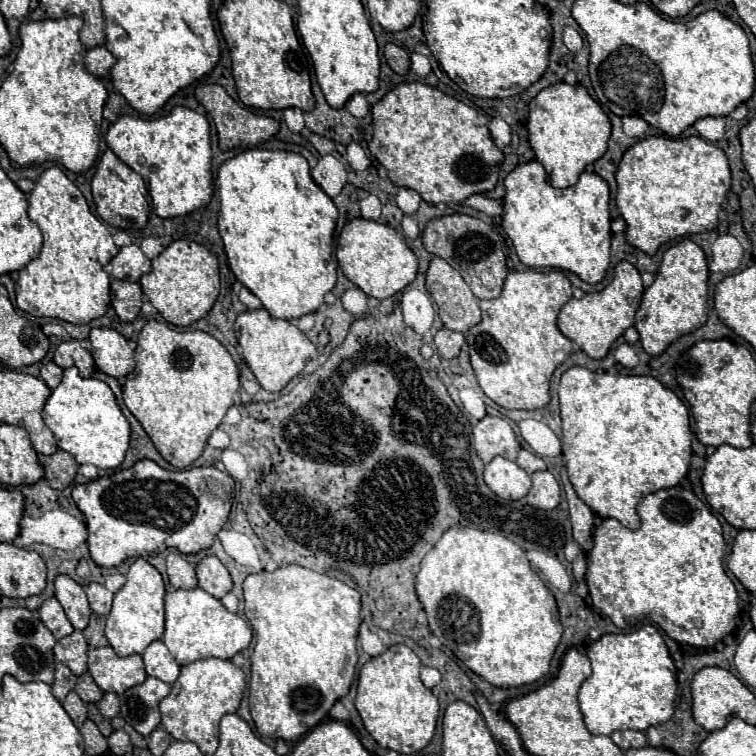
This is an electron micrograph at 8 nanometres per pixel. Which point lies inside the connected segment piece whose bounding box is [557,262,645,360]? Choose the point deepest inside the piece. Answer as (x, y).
(594, 322)

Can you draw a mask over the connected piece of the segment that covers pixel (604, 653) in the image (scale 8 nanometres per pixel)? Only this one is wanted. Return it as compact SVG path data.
M645 624L629 634L603 634L587 652L593 674L579 688L579 704L591 734L609 736L615 730L647 730L673 716L677 678L667 644L655 626Z

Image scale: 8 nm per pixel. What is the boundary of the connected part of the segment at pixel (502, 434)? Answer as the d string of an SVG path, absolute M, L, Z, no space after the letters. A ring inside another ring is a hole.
M485 416L473 428L473 444L477 456L487 464L495 456L503 456L507 460L515 460L521 444L505 418L499 416Z

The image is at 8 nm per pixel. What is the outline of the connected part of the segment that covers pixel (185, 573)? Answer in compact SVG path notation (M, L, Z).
M177 552L167 556L167 576L175 588L195 588L198 584L195 568Z

